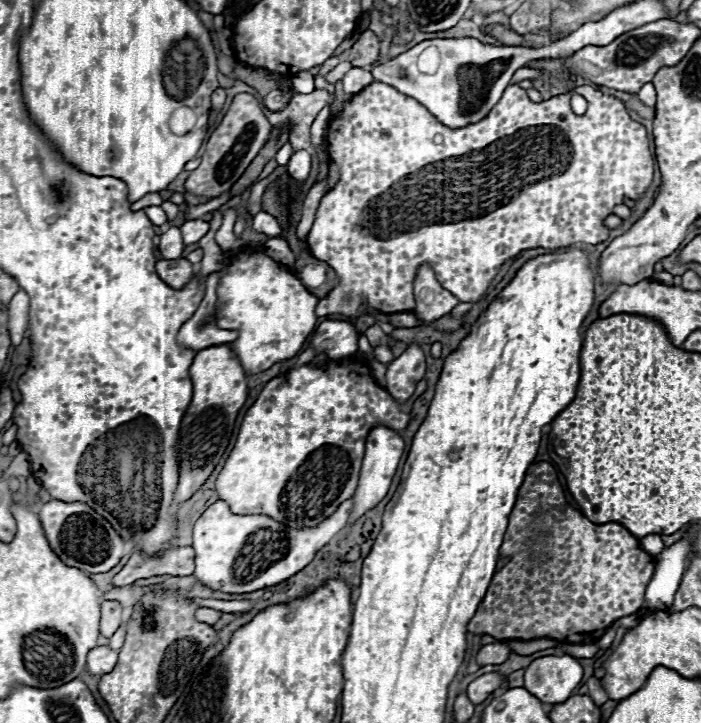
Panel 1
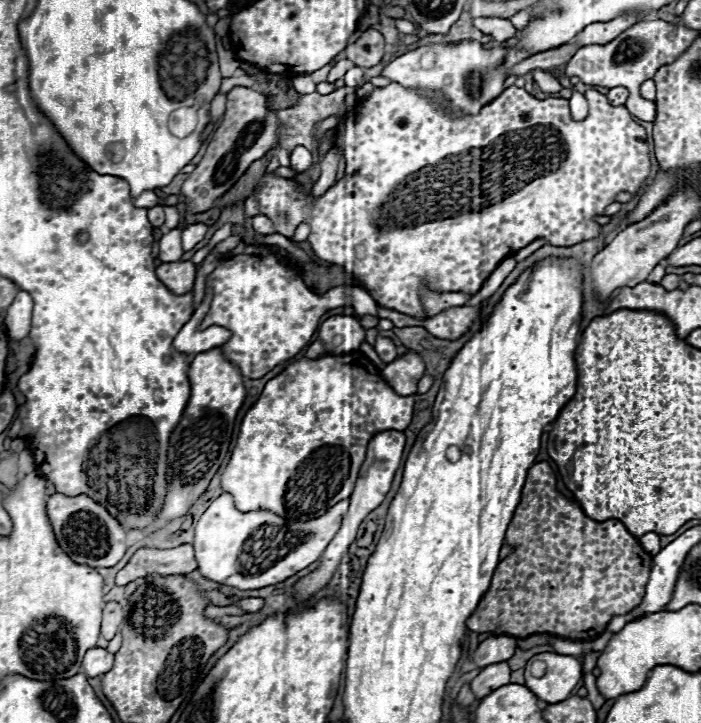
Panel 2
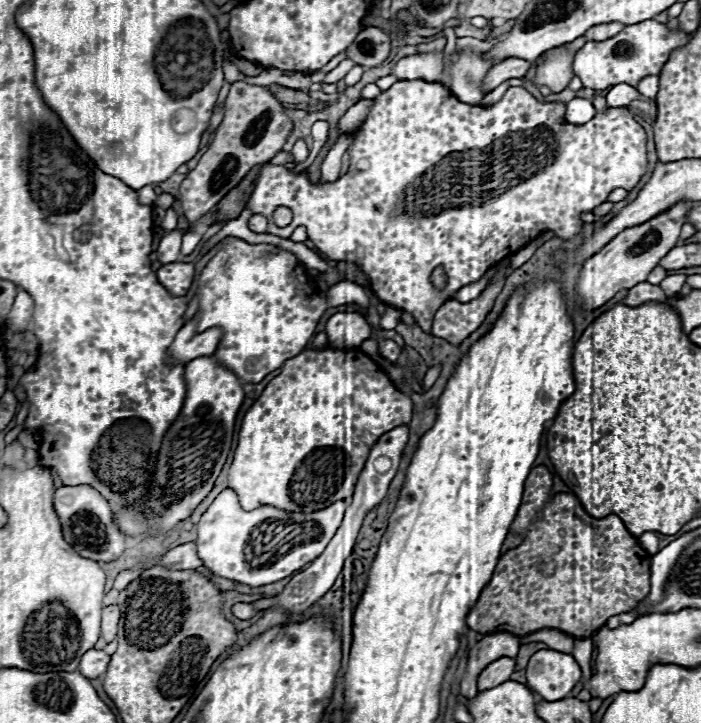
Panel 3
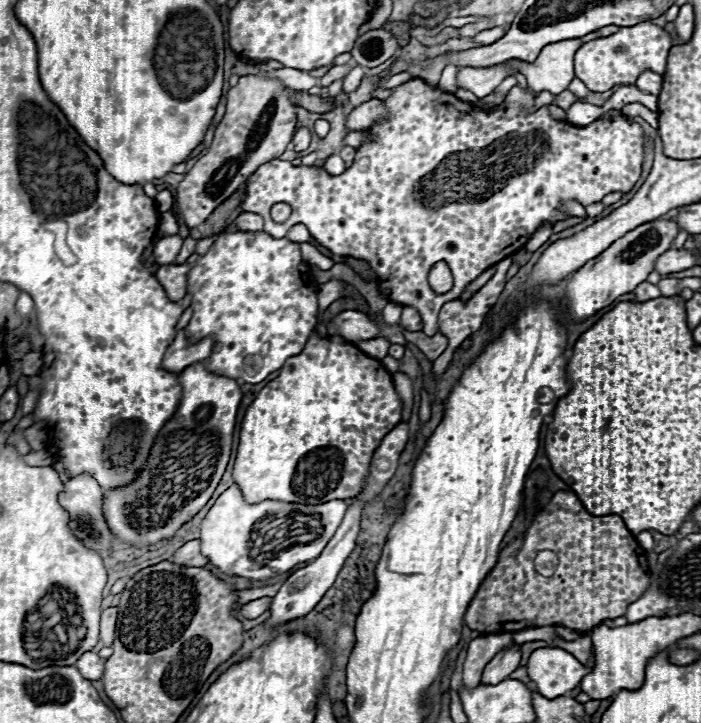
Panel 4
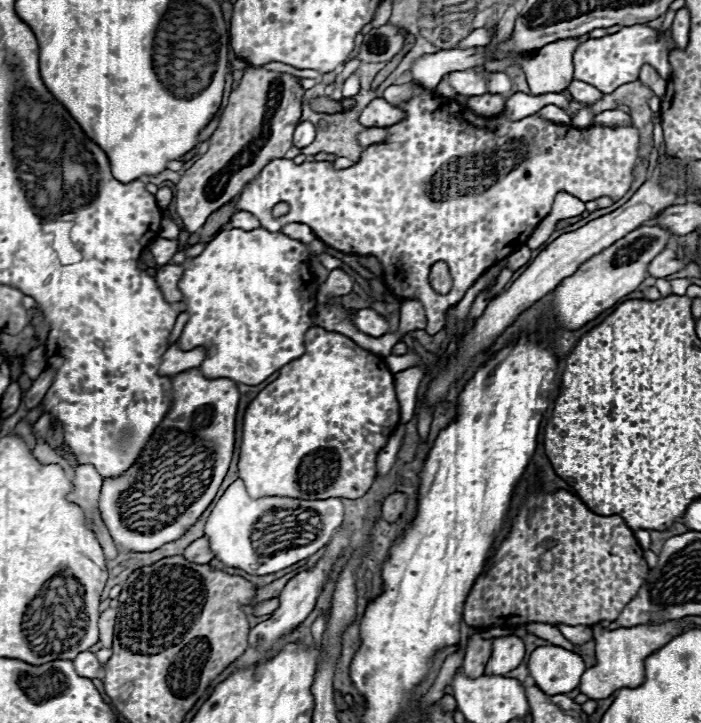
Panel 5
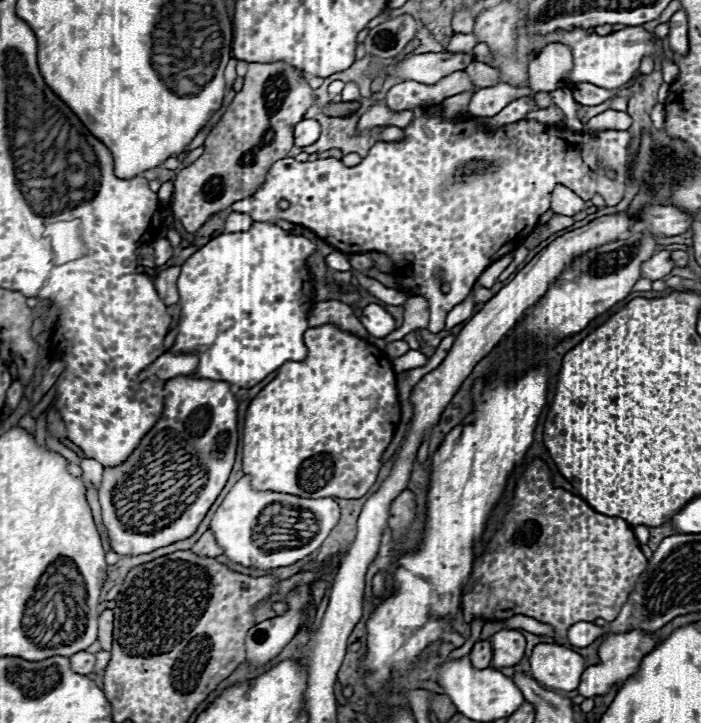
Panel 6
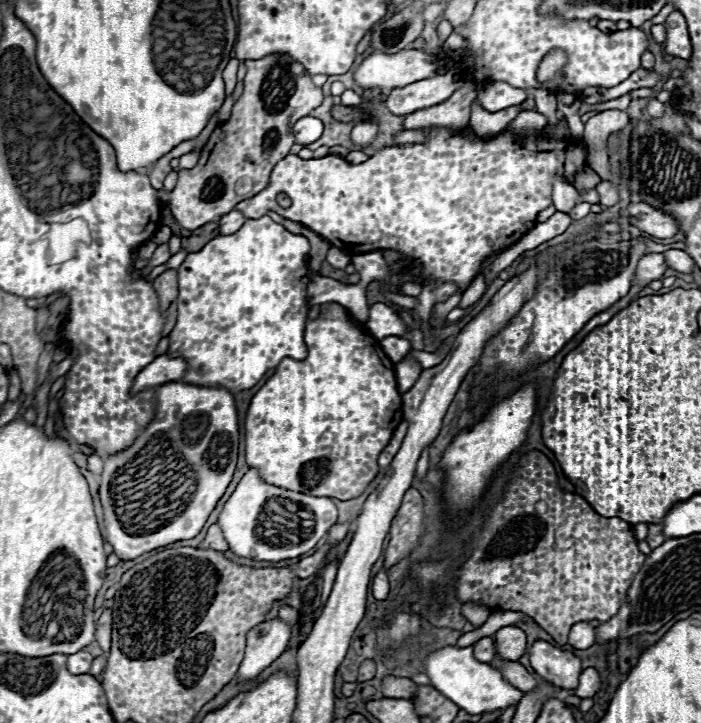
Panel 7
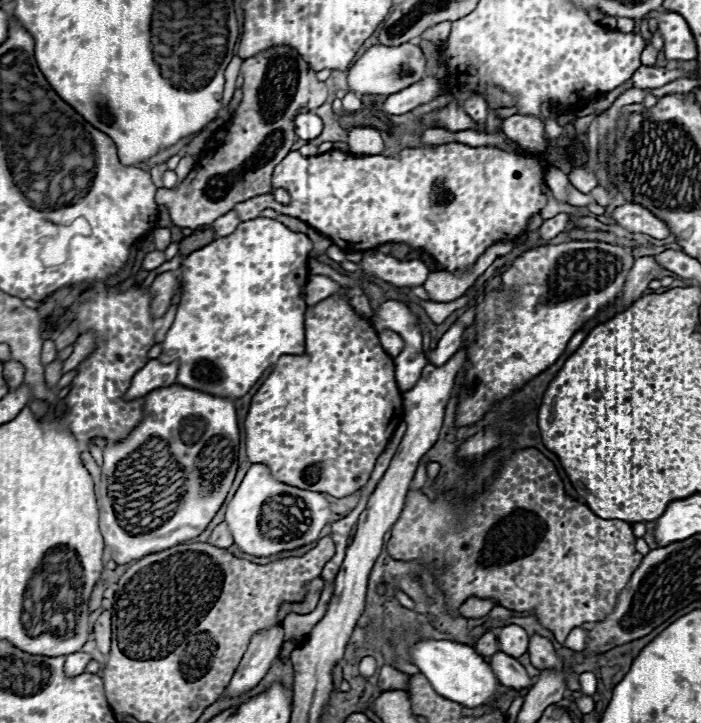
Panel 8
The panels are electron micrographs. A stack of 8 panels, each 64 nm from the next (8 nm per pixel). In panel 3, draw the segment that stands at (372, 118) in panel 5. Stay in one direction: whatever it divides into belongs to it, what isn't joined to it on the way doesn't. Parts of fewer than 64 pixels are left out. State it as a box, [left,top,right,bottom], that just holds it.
[338,100,372,132]

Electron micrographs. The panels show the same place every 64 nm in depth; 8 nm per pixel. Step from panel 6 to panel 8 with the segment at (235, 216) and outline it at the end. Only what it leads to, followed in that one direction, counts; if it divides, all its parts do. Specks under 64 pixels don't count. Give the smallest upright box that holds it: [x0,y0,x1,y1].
[212,212,242,238]

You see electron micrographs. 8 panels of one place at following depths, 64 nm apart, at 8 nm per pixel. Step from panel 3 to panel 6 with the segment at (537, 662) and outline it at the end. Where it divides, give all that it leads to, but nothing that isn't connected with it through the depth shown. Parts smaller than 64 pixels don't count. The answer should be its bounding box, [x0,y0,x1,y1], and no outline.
[530,644,584,690]

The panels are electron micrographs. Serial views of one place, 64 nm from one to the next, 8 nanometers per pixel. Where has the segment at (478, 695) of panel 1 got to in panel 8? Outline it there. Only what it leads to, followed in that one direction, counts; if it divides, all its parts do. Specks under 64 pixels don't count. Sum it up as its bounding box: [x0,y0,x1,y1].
[498,624,528,658]

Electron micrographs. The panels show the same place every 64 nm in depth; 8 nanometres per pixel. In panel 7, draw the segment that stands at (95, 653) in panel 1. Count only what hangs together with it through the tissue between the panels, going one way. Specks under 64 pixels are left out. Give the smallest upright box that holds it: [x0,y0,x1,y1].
[68,652,94,674]

